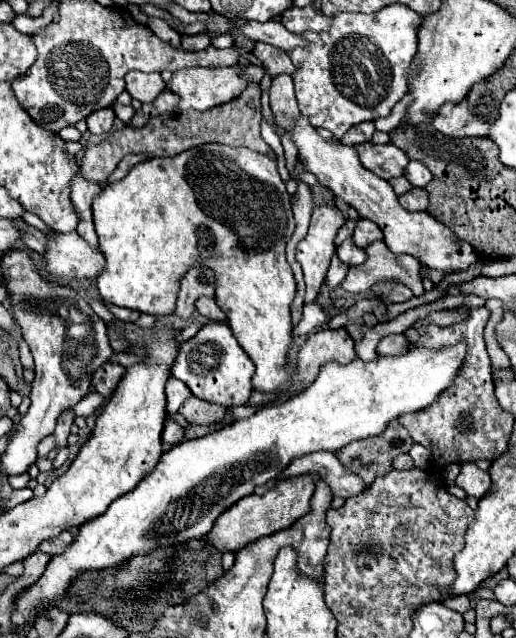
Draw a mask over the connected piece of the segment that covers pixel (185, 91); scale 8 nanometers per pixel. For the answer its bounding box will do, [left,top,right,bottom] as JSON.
[166,67,248,111]

